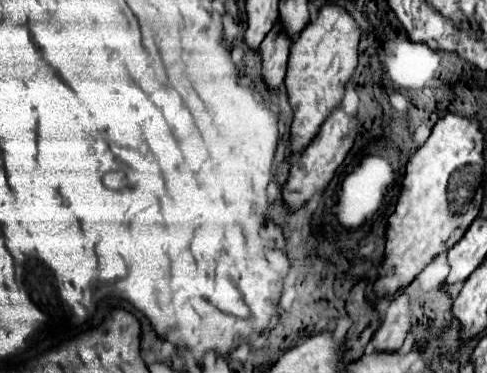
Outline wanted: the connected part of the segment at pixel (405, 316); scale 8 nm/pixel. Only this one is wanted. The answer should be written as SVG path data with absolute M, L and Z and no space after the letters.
M401 292L393 298L379 330L373 336L377 350L399 350L411 328L411 298Z

